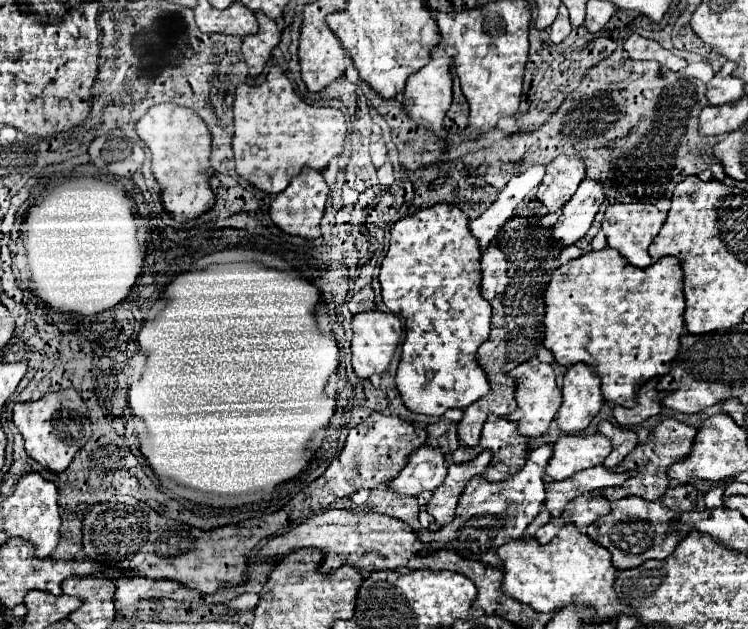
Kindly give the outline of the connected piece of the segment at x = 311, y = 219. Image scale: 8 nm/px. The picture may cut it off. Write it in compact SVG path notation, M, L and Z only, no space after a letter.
M303 168L299 176L295 176L291 180L291 184L279 192L269 208L271 220L285 232L293 234L293 236L303 236L303 238L319 238L321 234L321 216L323 216L323 208L325 208L325 200L329 194L329 184L325 182L323 174L319 170L313 168Z

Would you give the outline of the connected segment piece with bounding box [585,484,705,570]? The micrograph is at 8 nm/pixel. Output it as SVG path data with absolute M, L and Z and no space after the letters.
M677 484L667 488L659 500L643 500L639 496L629 496L615 502L609 514L597 518L585 528L585 534L589 534L597 544L605 546L611 552L615 568L627 570L643 564L645 560L657 560L671 554L673 548L663 550L663 546L667 542L677 546L683 538L681 534L677 534L677 528L673 528L673 520L677 520L681 512L689 512L693 508L705 508L703 494L699 498L699 490L693 484Z

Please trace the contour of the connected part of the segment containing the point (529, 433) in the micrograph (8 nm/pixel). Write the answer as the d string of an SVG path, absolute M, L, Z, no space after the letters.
M531 358L517 368L511 370L511 376L517 380L517 410L509 414L509 420L515 420L519 424L519 434L525 438L539 438L549 430L551 420L555 418L559 406L561 406L561 390L557 388L555 382L555 372L553 366L547 362L541 362L539 358Z

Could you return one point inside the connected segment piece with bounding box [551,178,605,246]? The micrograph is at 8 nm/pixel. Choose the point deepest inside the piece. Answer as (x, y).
(578, 213)

